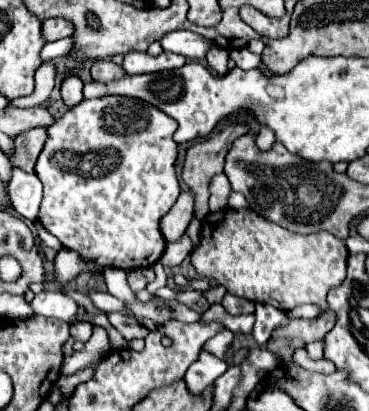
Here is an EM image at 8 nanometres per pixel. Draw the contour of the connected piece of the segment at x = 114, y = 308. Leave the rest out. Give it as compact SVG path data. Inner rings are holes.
M89 290L87 292L93 306L99 308L99 310L111 310L111 312L121 312L125 314L125 308L123 308L123 302L117 300L115 296L111 296L109 292L99 292L99 290Z

